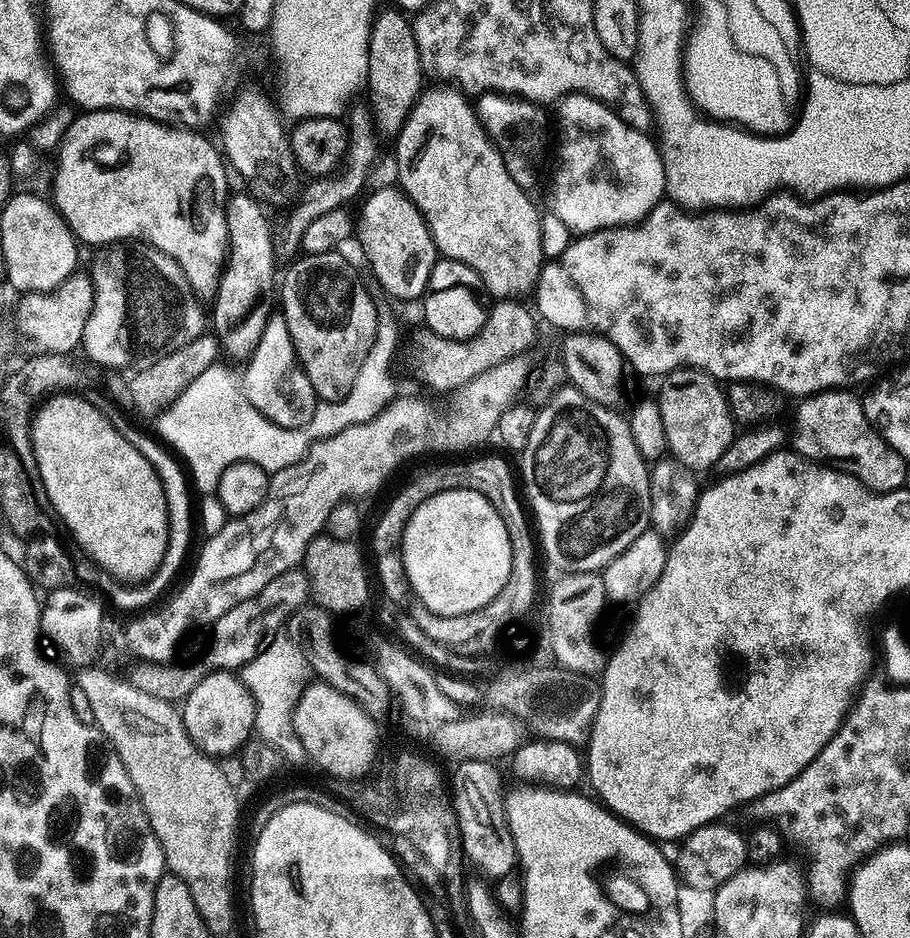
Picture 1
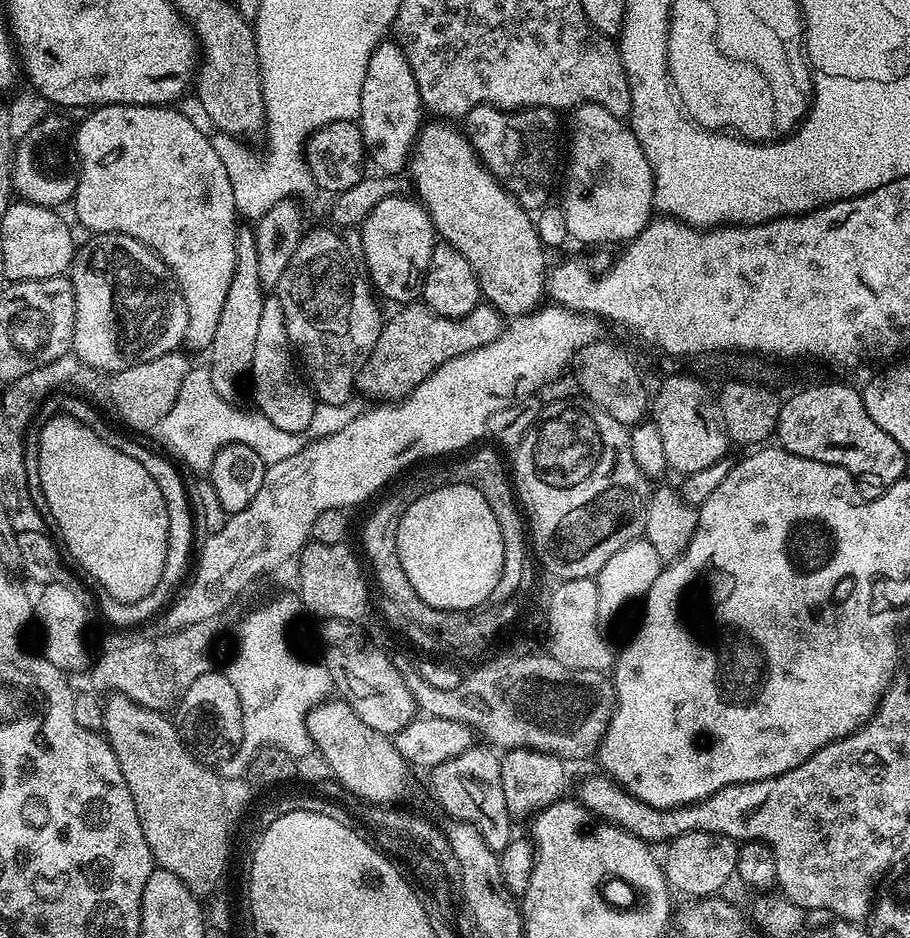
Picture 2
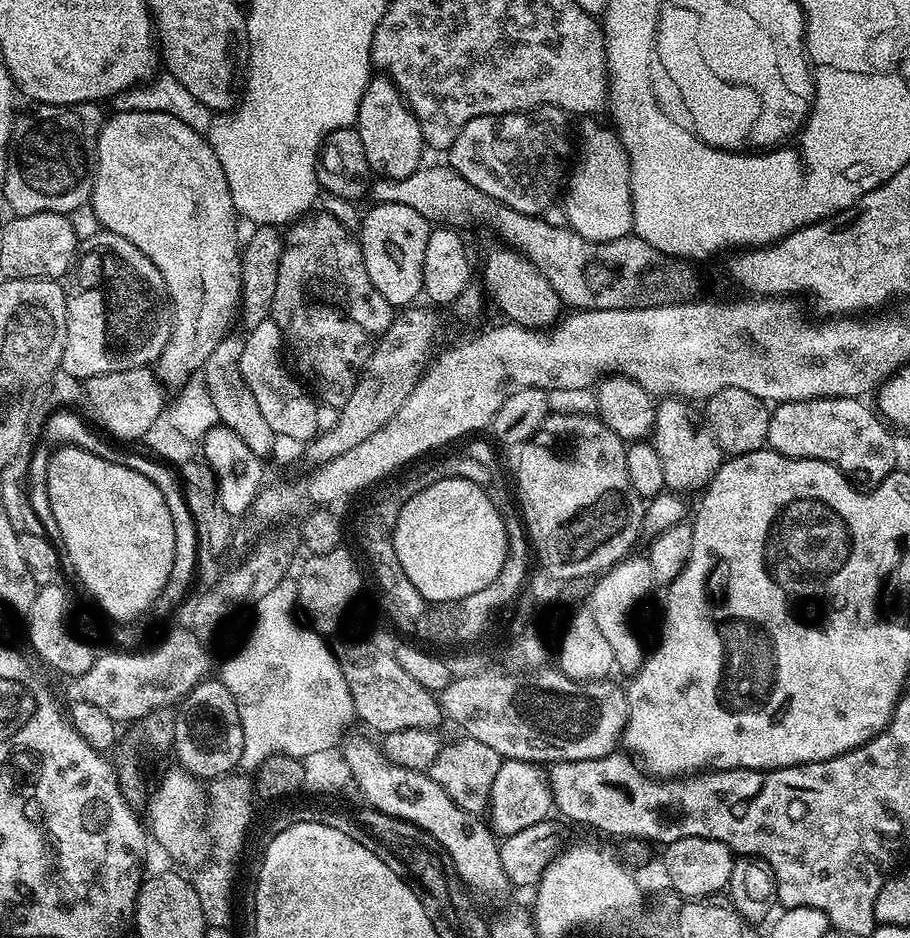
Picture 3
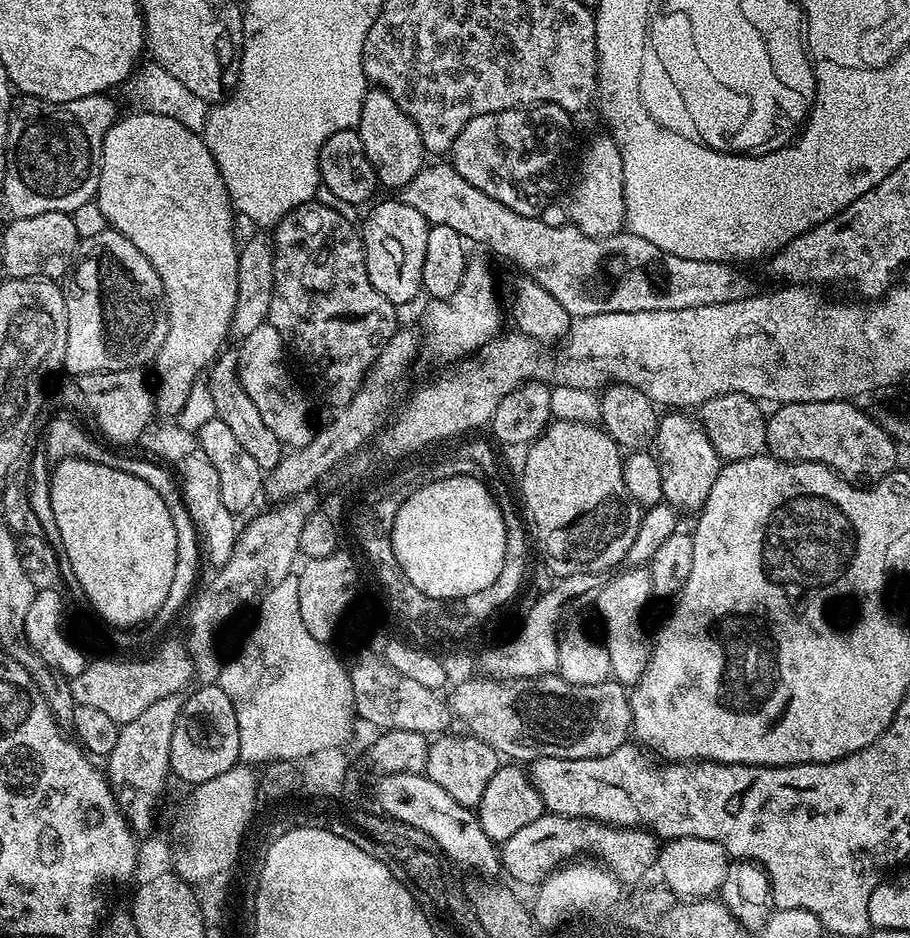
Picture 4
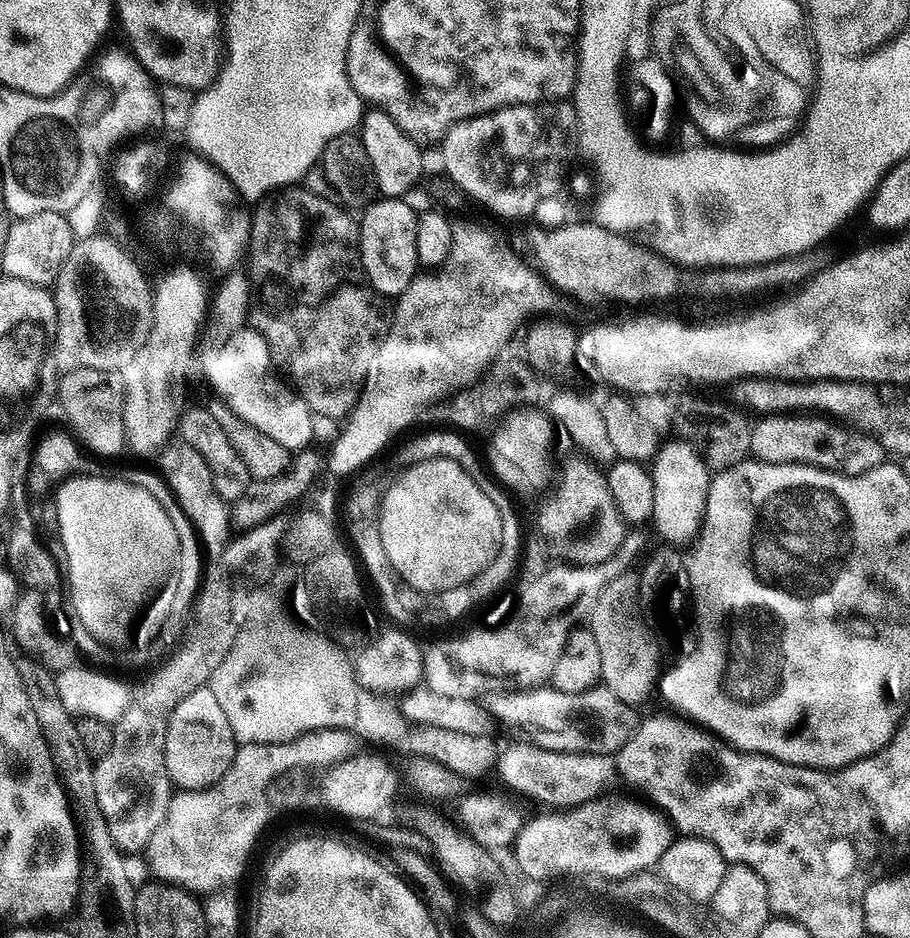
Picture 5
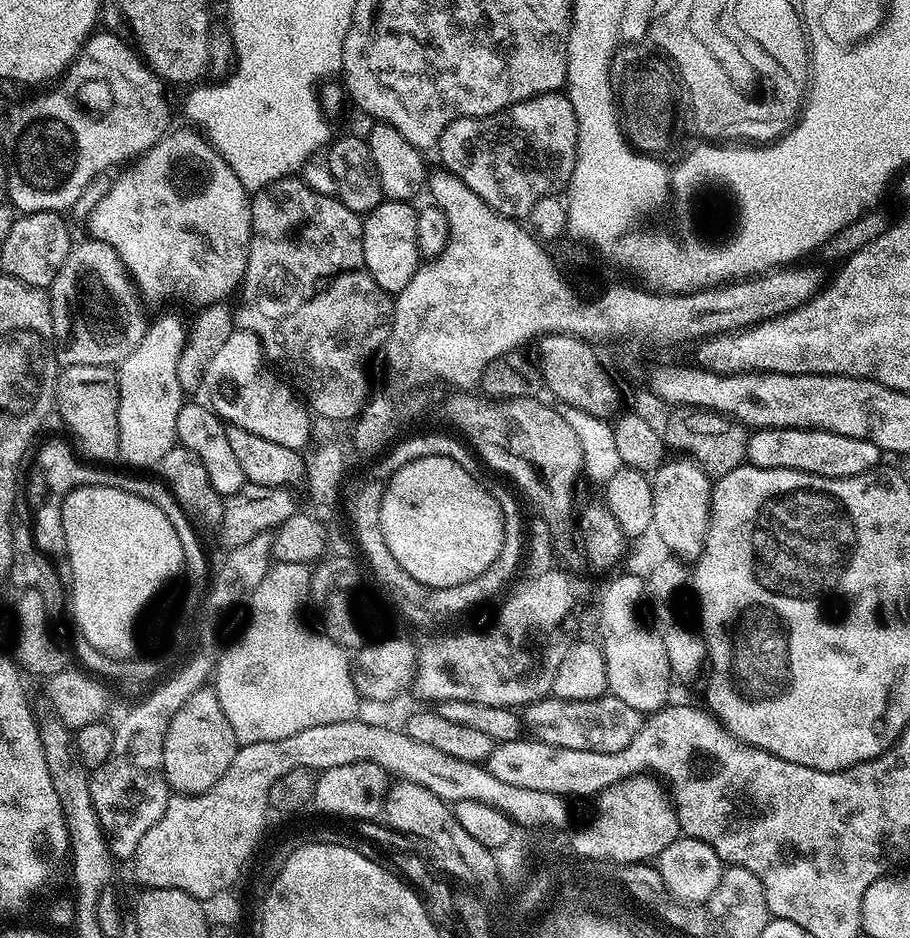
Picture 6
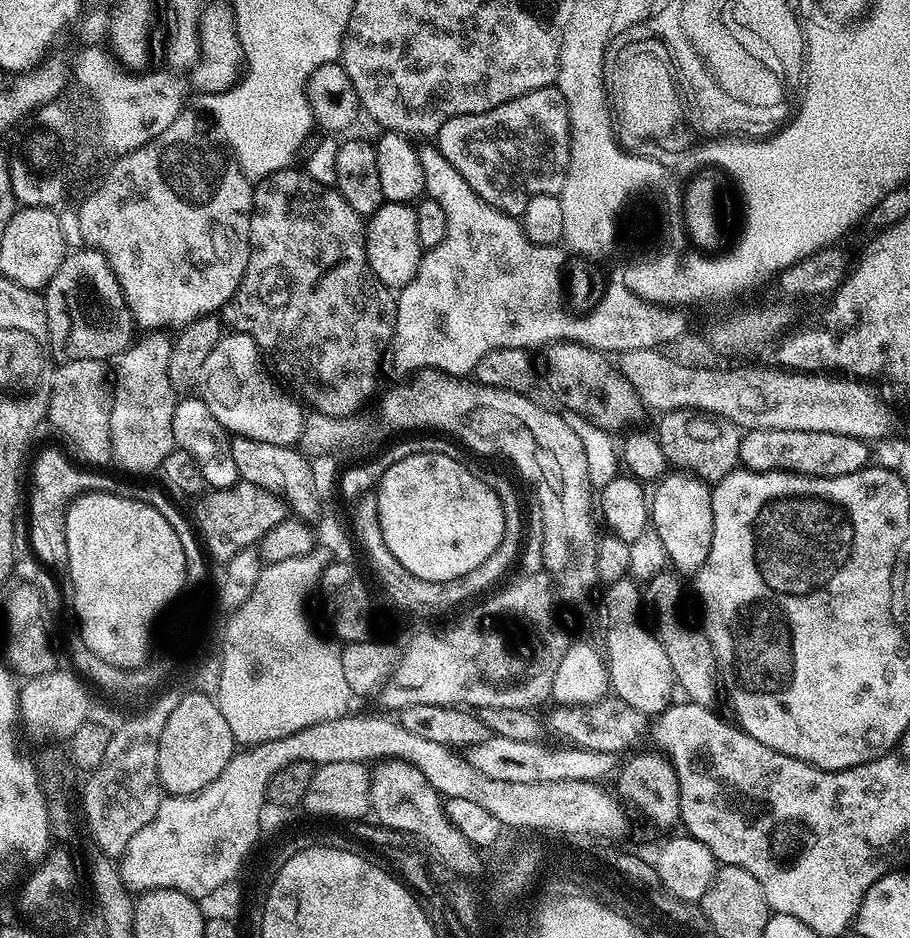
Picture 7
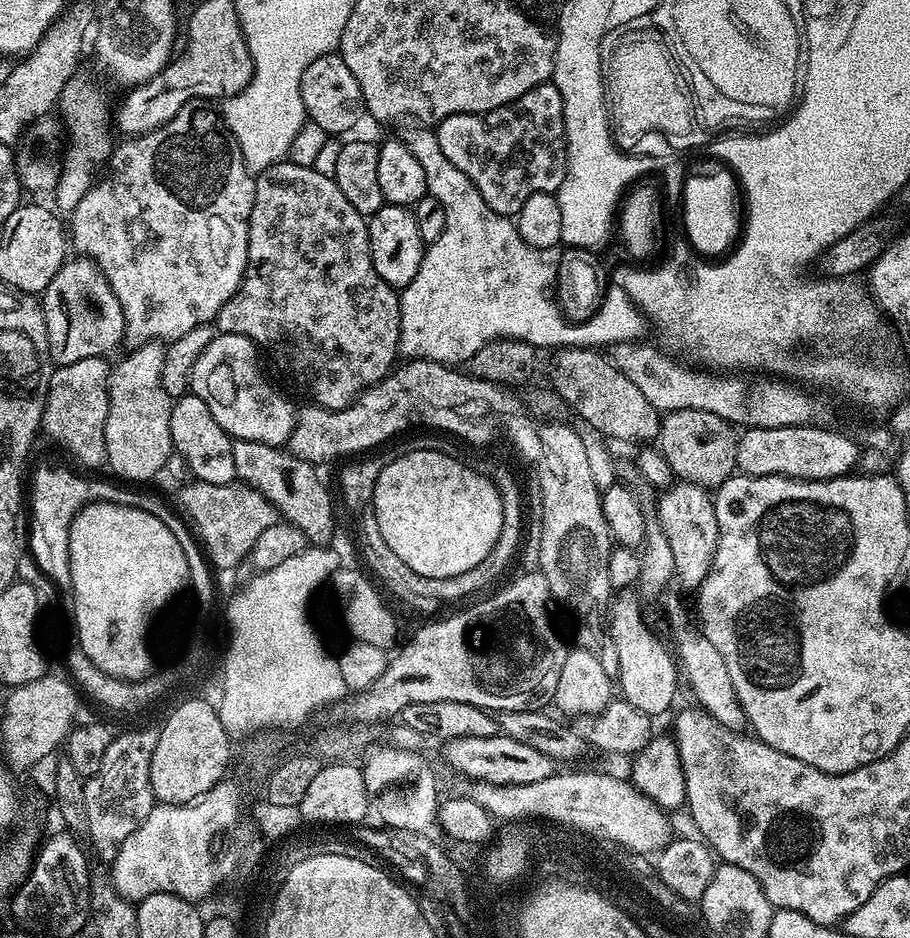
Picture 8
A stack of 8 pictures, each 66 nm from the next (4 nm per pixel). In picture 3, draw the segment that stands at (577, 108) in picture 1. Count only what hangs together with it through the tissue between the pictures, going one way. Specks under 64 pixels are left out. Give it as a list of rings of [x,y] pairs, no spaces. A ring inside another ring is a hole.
[[[584,118],[580,123],[580,161],[571,169],[566,180],[562,203],[568,215],[568,227],[590,242],[610,242],[632,232],[632,170],[628,155],[619,136],[607,123],[595,124],[595,119]]]

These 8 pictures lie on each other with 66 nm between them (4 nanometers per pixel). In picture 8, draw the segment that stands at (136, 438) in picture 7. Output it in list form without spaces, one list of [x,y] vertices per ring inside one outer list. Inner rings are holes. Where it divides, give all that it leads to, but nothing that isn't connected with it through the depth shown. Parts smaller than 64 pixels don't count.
[[[145,342],[133,347],[129,356],[121,358],[111,365],[108,374],[108,417],[106,418],[106,461],[107,467],[119,475],[119,479],[128,482],[142,482],[165,471],[165,464],[174,453],[172,435],[170,434],[170,414],[173,397],[166,394],[162,384],[162,362],[165,345],[160,342]]]

